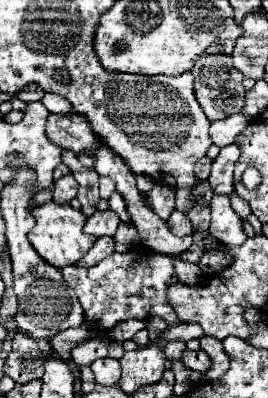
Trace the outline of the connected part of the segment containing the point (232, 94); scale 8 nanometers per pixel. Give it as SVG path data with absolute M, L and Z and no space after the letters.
M205 54L197 58L191 74L195 76L195 98L201 104L205 116L209 120L223 120L231 114L241 112L245 104L245 88L243 88L243 74L229 62L227 54Z

